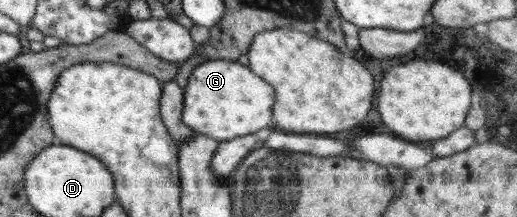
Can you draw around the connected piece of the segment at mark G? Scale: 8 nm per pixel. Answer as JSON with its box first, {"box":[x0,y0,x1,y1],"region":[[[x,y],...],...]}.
{"box":[182,60,275,143],"region":[[[206,60],[190,74],[184,89],[182,120],[195,132],[220,143],[266,128],[272,120],[275,90],[247,66],[231,60]]]}

